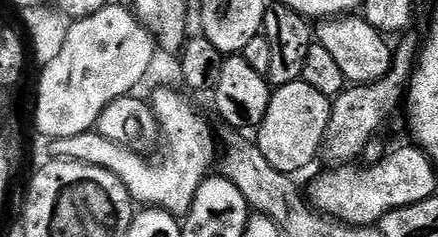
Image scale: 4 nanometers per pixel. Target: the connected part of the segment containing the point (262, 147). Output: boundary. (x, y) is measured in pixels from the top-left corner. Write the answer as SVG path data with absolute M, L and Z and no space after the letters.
M302 80L278 87L269 100L269 112L265 112L265 120L257 127L257 134L259 134L257 145L261 156L265 156L265 160L269 160L269 164L277 172L298 175L298 170L305 169L315 157L320 157L326 140L326 130L329 128L331 106L332 99L317 92L317 88L313 88Z

